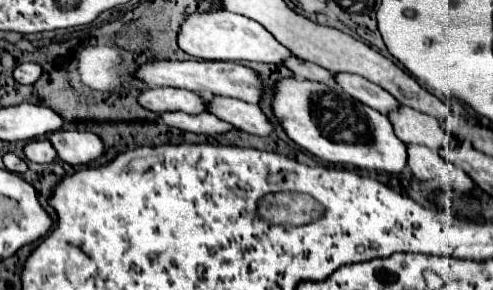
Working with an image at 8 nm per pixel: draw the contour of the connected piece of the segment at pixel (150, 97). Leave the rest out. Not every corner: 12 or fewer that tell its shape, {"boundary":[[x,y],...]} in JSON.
{"boundary":[[150,88],[138,102],[152,112],[208,112],[208,100],[180,88]]}

